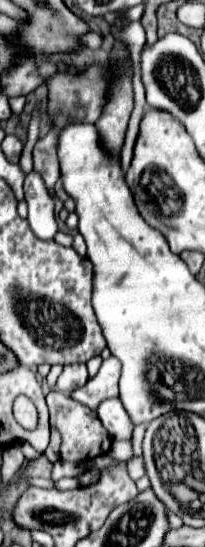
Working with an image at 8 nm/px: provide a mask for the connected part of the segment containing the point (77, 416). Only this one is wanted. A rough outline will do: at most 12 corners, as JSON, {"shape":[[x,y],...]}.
{"shape":[[49,392],[61,460],[85,464],[109,452],[95,412]]}

